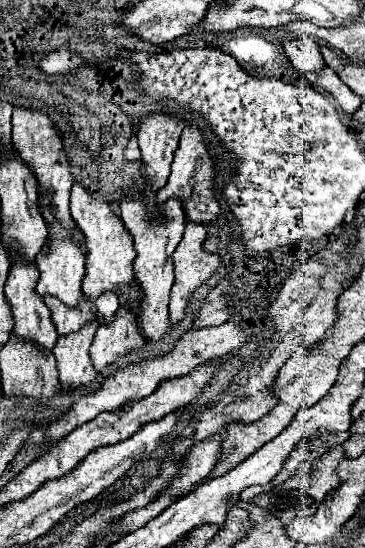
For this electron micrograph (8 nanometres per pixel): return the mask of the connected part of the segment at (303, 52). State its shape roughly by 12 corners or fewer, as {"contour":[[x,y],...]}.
{"contour":[[314,38],[284,42],[290,62],[302,72],[326,68]]}

